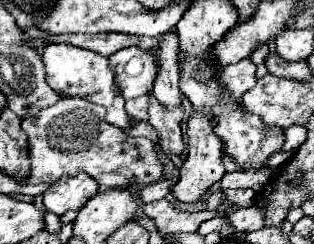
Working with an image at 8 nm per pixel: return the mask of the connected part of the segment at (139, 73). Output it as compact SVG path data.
M127 47L109 57L115 69L115 81L123 91L125 99L141 97L153 89L153 79L157 75L157 59L151 51L141 51L139 47Z

